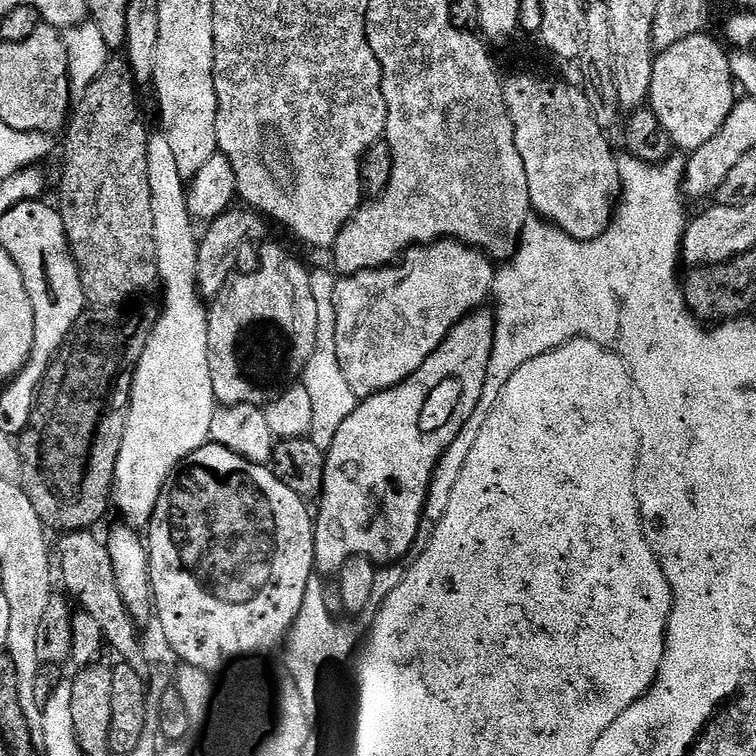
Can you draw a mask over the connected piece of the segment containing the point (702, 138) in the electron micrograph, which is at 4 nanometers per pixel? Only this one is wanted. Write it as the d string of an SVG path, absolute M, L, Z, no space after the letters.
M707 31L698 32L674 46L663 49L653 59L652 81L648 100L653 114L660 123L660 132L668 135L685 153L698 150L705 142L710 142L722 122L730 118L730 110L738 99L738 85L732 79L729 53L720 46Z

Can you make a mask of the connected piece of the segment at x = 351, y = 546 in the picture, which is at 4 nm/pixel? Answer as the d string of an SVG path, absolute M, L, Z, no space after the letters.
M481 306L469 312L410 378L373 396L363 397L350 418L342 422L338 434L334 434L334 442L326 449L324 491L318 497L320 513L317 511L314 516L316 572L321 577L335 577L351 556L365 556L373 565L381 566L402 559L411 550L422 529L424 504L428 501L428 487L436 464L450 442L464 429L480 401L495 329L496 318L491 307Z

